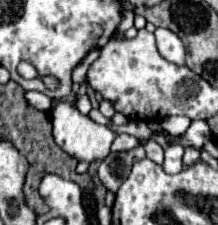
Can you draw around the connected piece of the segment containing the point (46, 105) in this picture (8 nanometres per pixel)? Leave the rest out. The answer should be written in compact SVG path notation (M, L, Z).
M27 92L25 98L27 98L27 102L29 102L33 108L49 114L49 110L51 110L51 98L49 98L49 96L45 96L45 94L41 94L41 92Z

